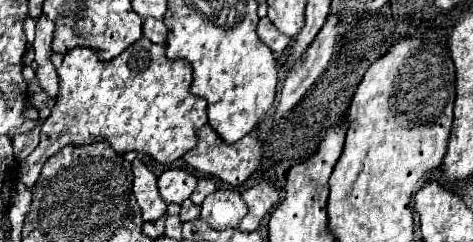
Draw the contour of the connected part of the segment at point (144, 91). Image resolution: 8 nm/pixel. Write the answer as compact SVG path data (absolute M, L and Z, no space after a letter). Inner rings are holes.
M140 38L134 46L130 46L128 50L124 50L118 58L114 58L110 62L98 60L98 52L92 48L72 48L64 56L62 66L58 68L58 80L60 80L58 102L56 102L50 118L42 124L40 144L20 164L20 170L18 170L18 178L28 188L32 188L36 184L44 162L66 144L84 146L84 144L106 140L118 154L136 150L136 152L144 152L144 154L152 156L156 162L172 164L196 146L196 142L198 142L196 130L208 122L206 102L190 92L190 84L192 84L190 62L180 60L180 58L168 60L166 48L150 42L148 38Z

